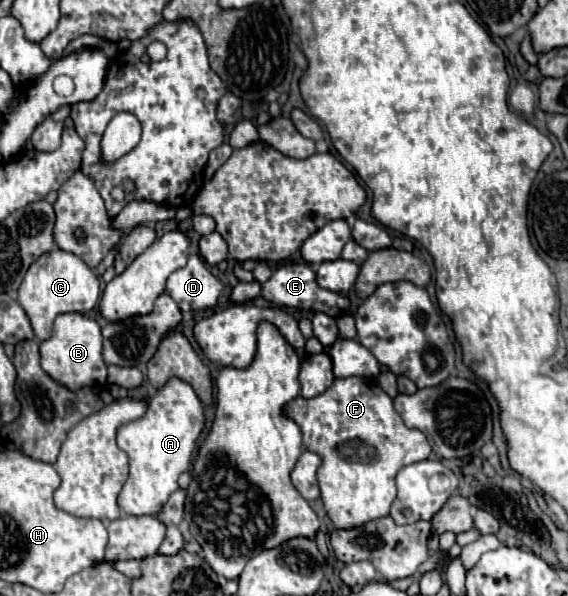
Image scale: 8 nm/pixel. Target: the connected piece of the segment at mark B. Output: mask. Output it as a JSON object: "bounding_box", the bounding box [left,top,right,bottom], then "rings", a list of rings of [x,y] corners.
{"bounding_box":[40,313,107,391],"rings":[[[64,313],[54,321],[52,337],[40,341],[40,365],[60,385],[70,391],[82,387],[104,385],[107,380],[107,365],[102,357],[102,333],[100,325],[86,315]]]}

